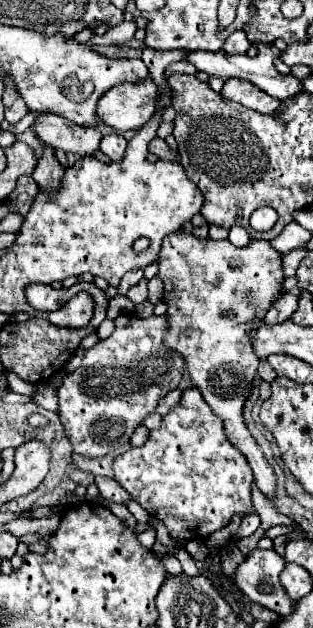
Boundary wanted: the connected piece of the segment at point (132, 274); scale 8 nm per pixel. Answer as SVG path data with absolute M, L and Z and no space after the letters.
M131 269L131 271L127 271L125 275L123 275L123 279L121 279L121 283L119 283L119 293L127 293L133 285L137 285L139 281L143 279L143 269Z

